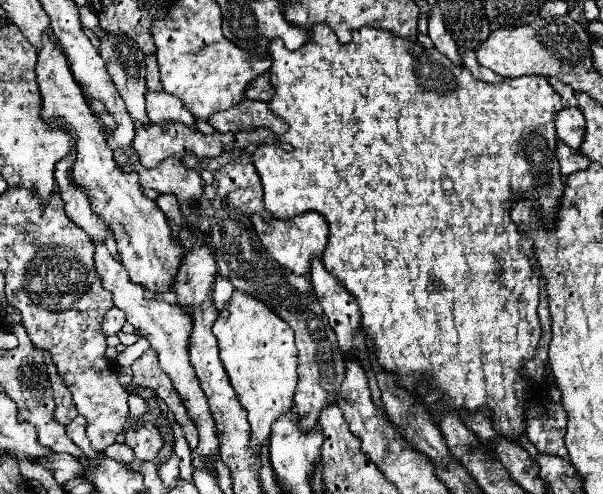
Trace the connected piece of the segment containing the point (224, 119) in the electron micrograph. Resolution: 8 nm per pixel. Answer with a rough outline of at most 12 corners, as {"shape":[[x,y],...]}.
{"shape":[[244,98],[208,122],[220,134],[288,130],[268,102]]}

